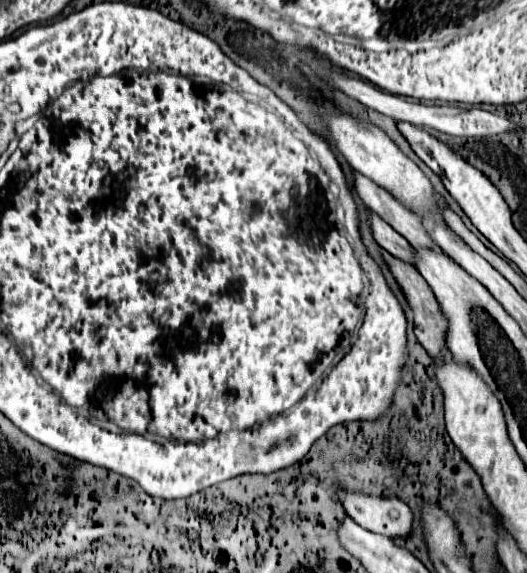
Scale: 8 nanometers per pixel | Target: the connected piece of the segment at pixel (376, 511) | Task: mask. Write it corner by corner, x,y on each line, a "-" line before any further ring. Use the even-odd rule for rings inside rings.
338,491
338,495
346,513
366,531
386,535
388,539
396,537
404,539
412,533
414,513
404,501
396,497
386,499
386,497
360,495
354,491

